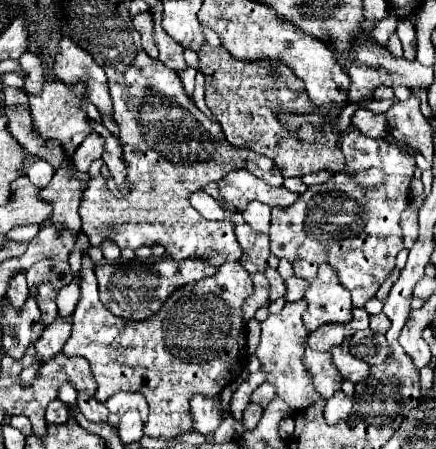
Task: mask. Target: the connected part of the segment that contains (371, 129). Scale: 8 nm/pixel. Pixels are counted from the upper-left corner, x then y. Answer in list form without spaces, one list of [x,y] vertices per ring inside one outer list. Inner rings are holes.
[[[358,109],[352,115],[352,127],[356,127],[358,131],[362,131],[364,135],[372,135],[372,137],[386,137],[386,119],[383,114],[372,113],[368,109]]]

